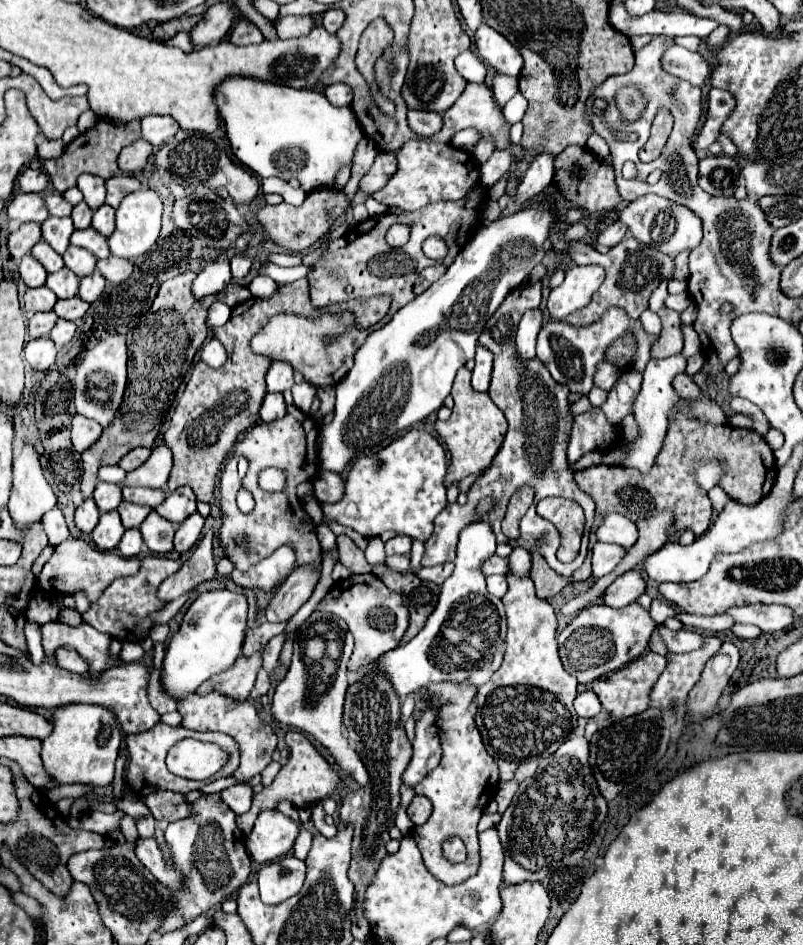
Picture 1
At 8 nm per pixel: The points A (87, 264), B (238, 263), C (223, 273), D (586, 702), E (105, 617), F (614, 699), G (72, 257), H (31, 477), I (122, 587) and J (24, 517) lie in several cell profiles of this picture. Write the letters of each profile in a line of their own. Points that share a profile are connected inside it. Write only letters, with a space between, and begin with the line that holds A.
A G
B
C
D
E I
F
H J

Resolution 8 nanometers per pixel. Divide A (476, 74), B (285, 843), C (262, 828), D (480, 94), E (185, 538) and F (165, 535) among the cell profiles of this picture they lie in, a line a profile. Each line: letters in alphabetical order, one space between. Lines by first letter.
A
B C
D
E
F

